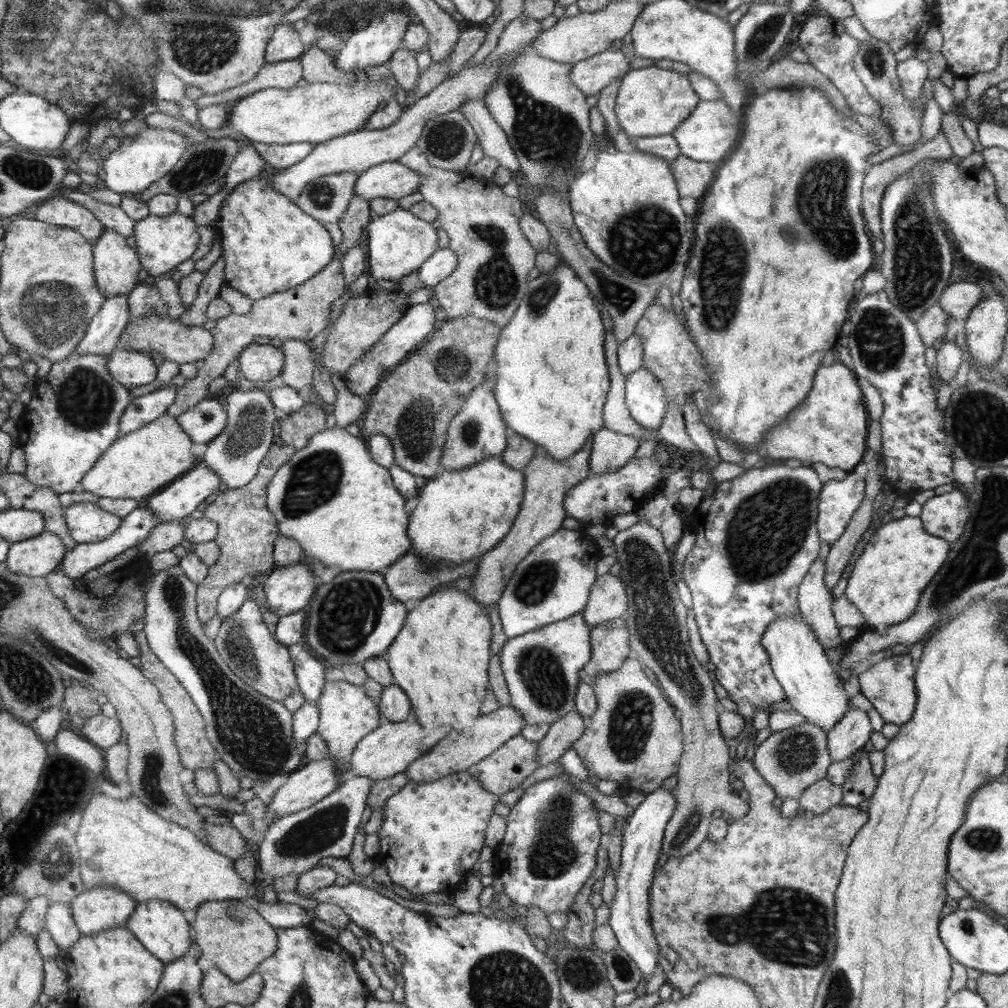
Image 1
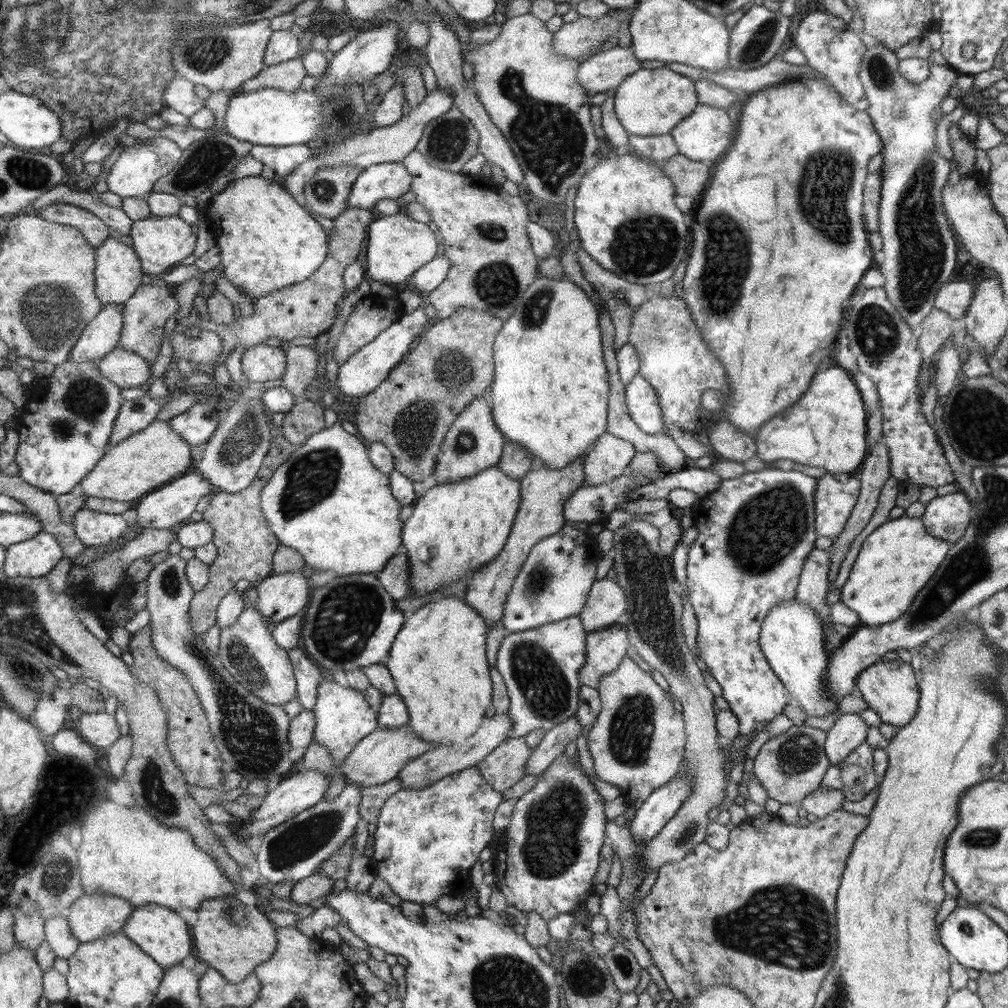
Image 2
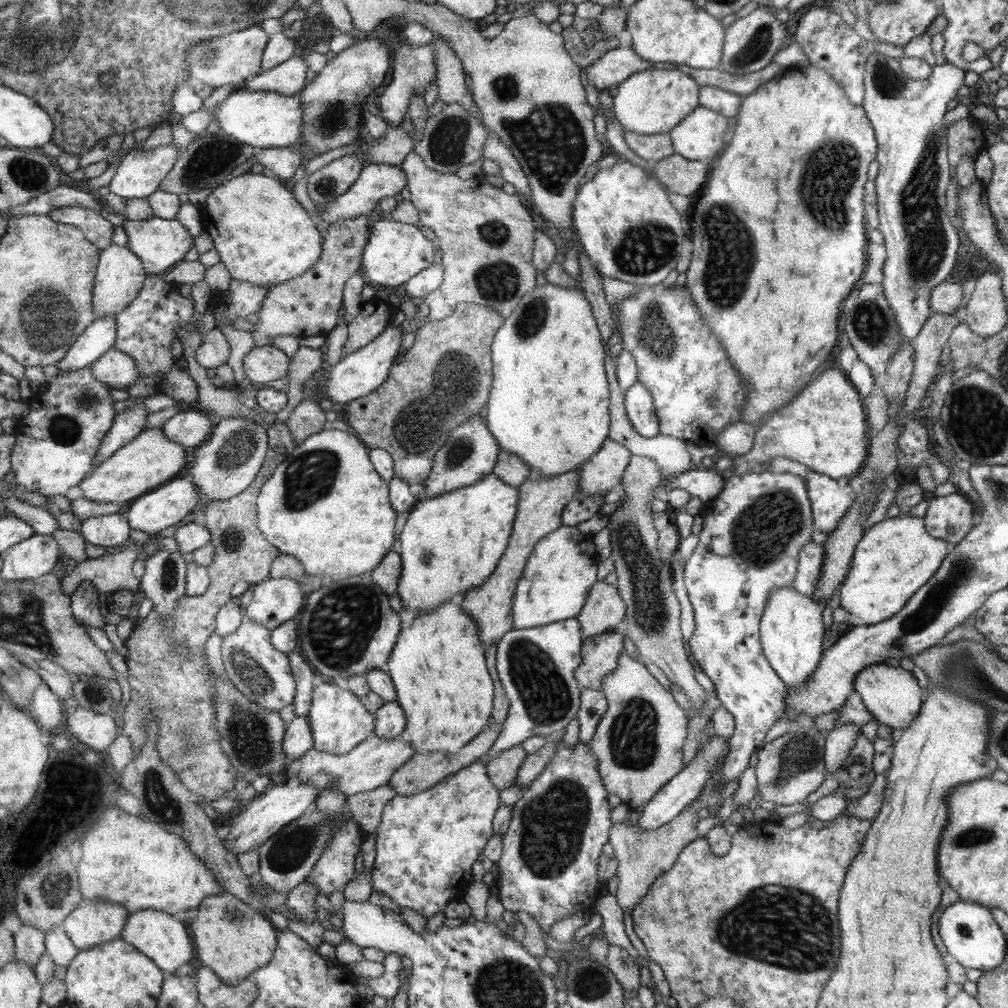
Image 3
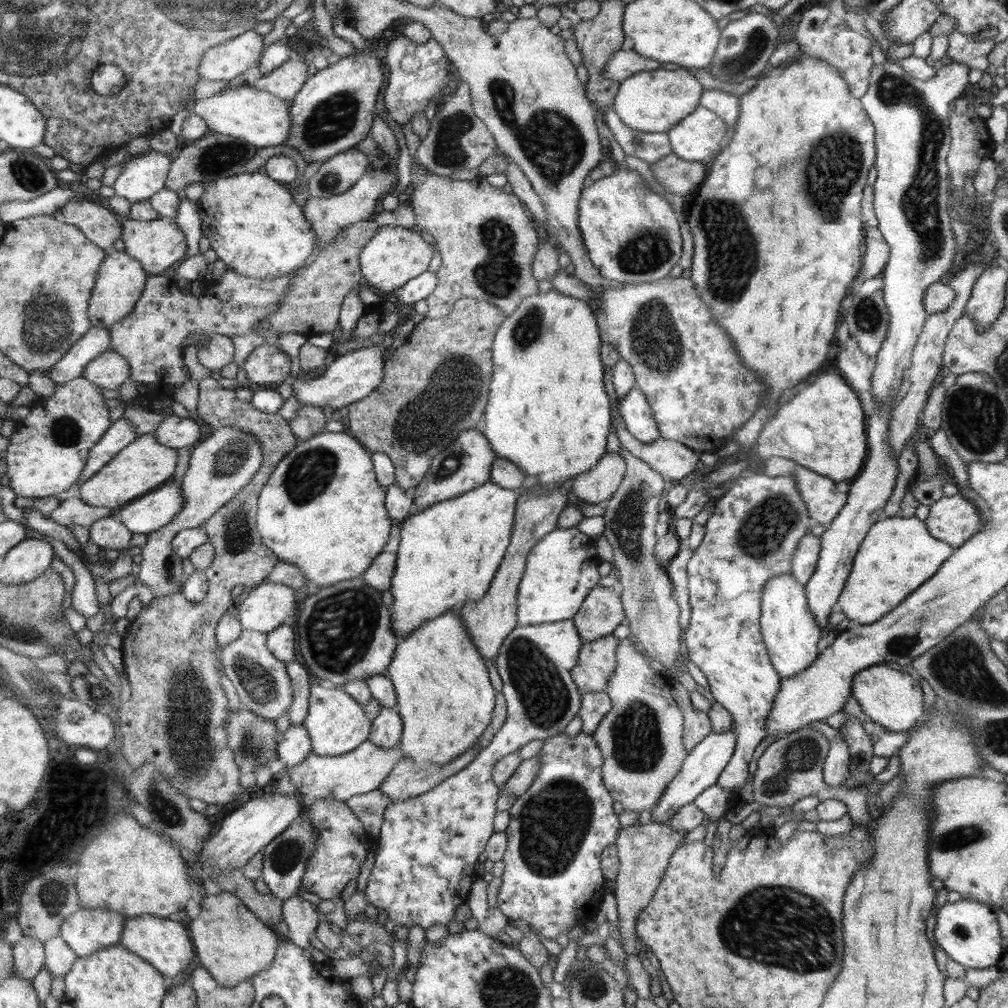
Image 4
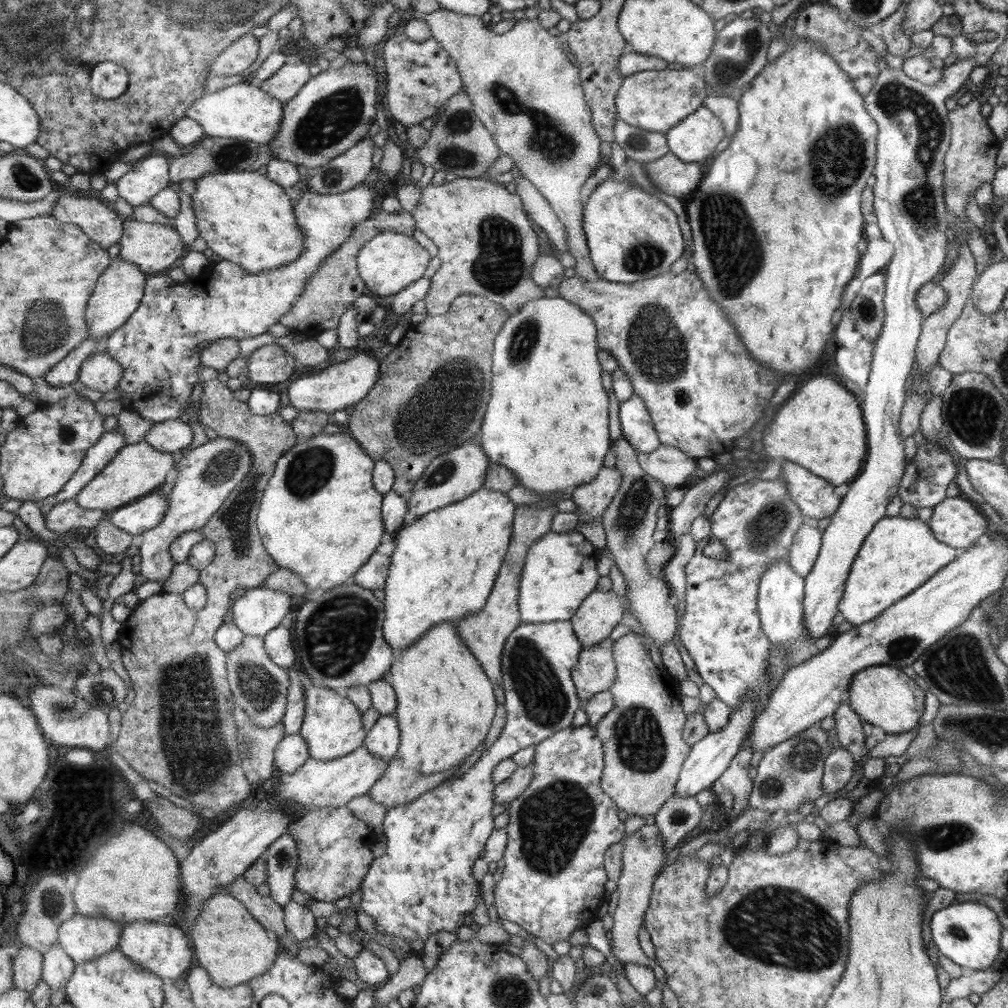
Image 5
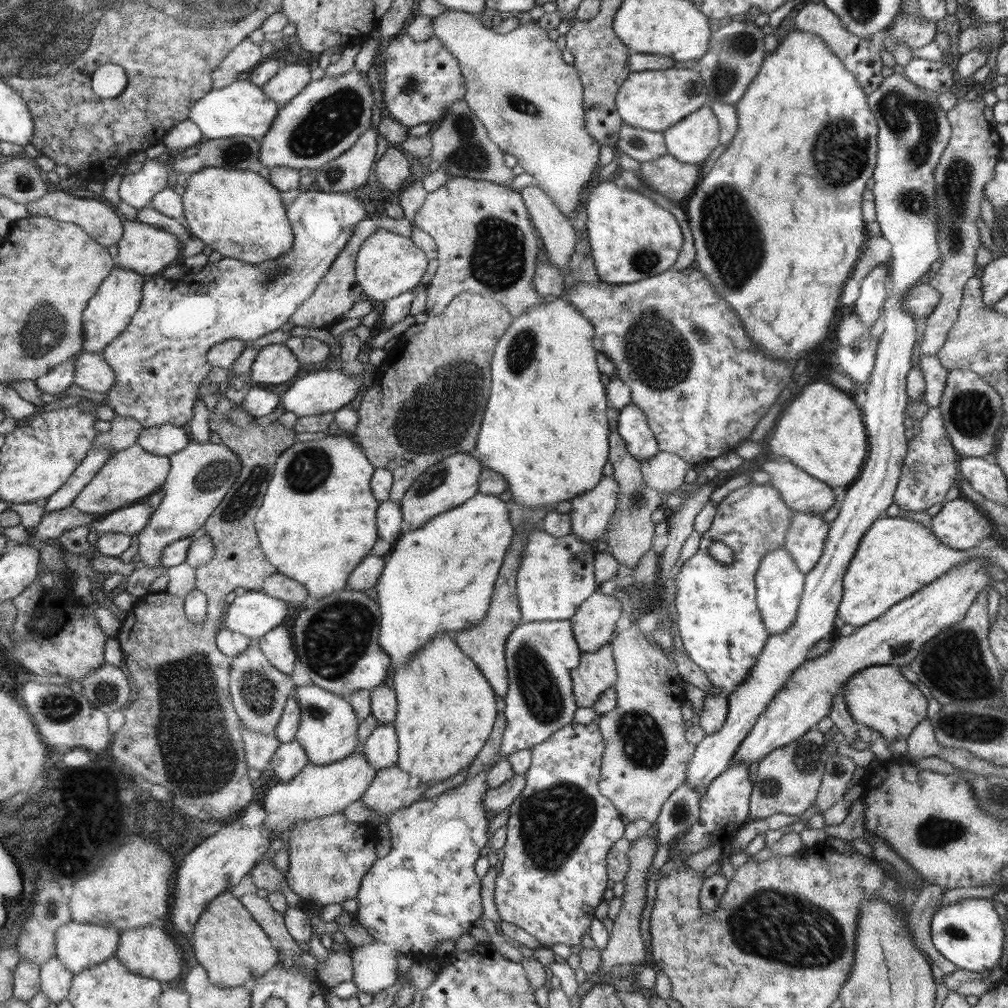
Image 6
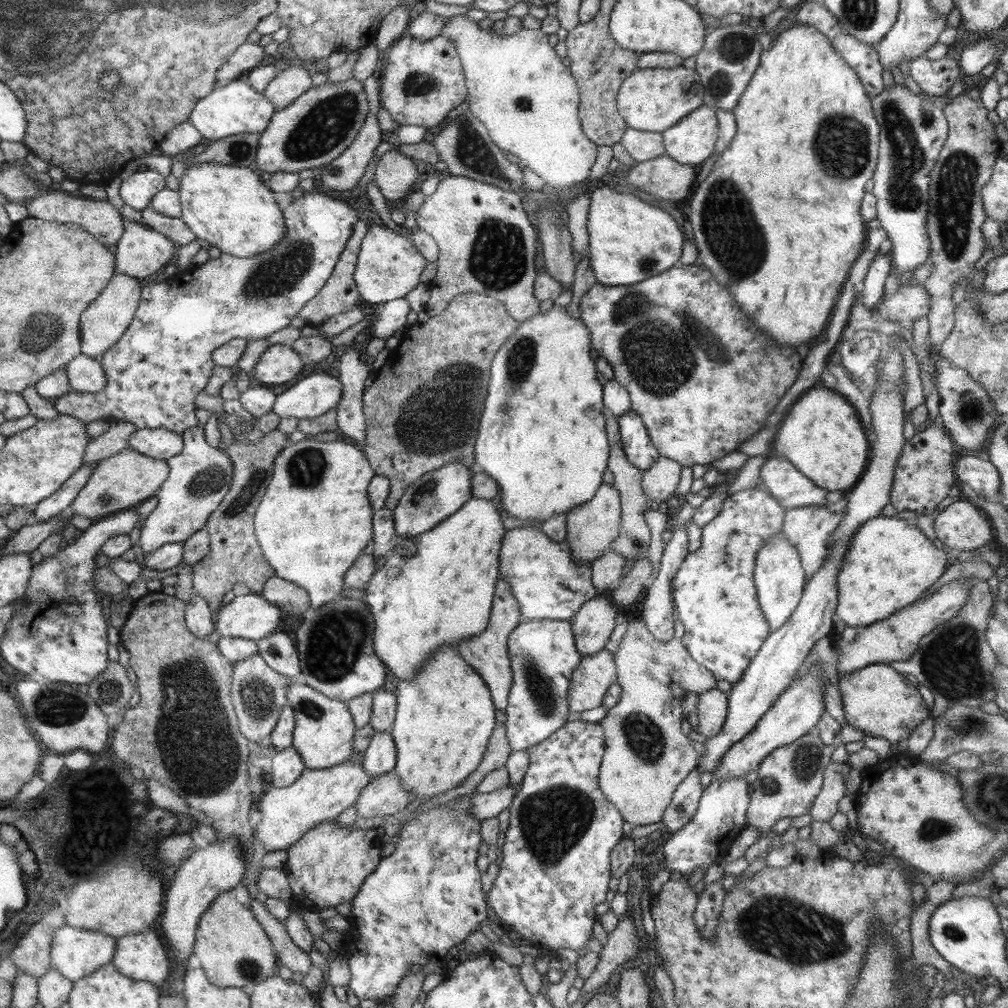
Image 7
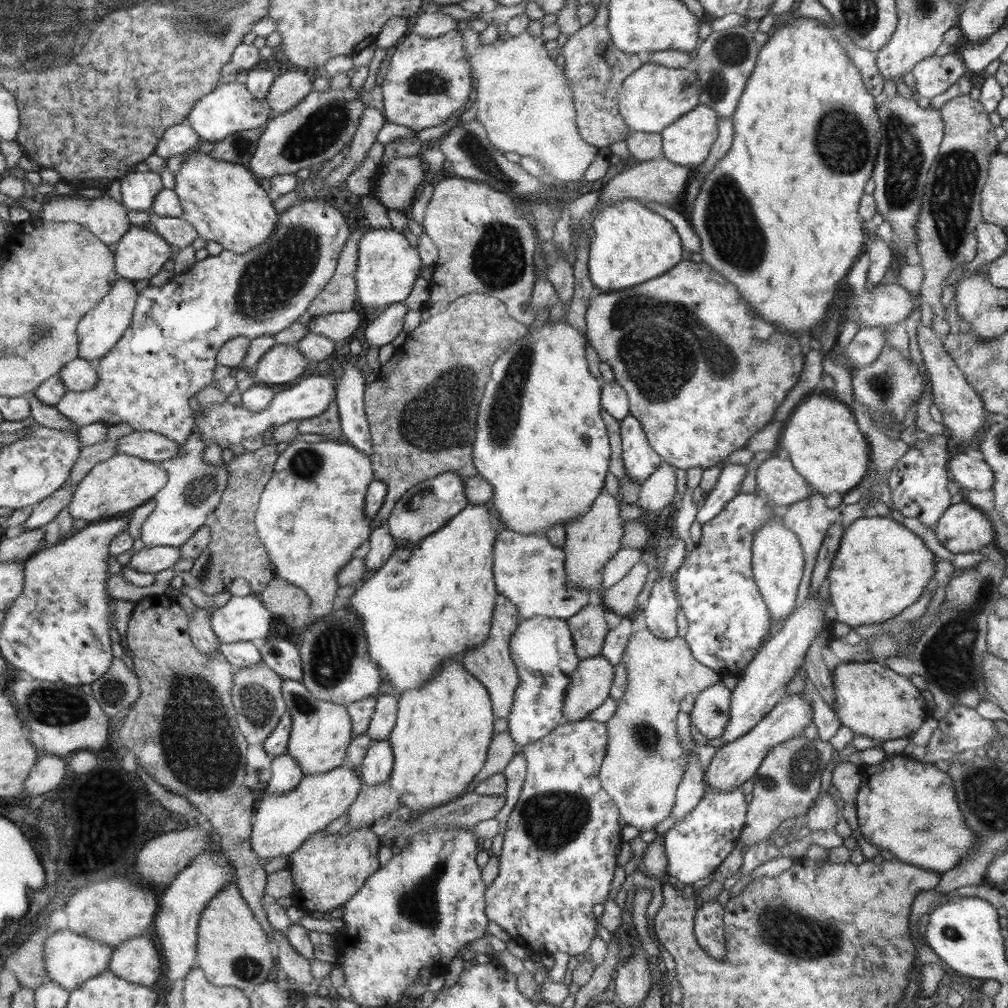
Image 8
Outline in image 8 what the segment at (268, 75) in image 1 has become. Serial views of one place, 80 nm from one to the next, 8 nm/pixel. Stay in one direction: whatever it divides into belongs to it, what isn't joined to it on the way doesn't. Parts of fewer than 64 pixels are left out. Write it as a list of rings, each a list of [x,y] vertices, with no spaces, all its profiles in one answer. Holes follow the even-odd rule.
[[[292,68],[286,73],[278,75],[265,101],[274,114],[290,111],[313,90],[313,79],[305,70]]]

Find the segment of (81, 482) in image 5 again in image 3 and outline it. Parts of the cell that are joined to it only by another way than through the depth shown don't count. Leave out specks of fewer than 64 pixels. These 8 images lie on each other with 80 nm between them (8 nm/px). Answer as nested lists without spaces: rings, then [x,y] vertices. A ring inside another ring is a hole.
[[[135,403],[118,413],[110,430],[102,439],[93,460],[93,466],[98,466],[103,460],[110,458],[121,446],[126,446],[137,434],[145,428],[145,416],[148,414],[143,403]]]

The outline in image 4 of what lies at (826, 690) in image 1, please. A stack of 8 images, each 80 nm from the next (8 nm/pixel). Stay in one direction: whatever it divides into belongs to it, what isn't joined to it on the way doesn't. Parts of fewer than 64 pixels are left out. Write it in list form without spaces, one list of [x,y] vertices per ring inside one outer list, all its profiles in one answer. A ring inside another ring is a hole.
[[[780,573],[764,584],[760,626],[768,658],[781,678],[796,676],[817,660],[817,645],[826,631],[816,625],[805,588],[794,580],[794,575]]]

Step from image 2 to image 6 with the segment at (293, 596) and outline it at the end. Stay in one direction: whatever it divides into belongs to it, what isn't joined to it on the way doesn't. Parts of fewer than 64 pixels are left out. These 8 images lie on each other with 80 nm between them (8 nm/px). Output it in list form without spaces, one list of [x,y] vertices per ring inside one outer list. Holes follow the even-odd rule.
[[[248,591],[229,604],[222,628],[259,639],[281,625],[288,614],[288,603],[262,591]]]

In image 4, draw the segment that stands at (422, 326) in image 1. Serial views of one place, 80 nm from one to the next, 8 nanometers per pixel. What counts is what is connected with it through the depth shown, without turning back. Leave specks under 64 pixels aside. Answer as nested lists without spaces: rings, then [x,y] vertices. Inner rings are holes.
[[[387,333],[384,342],[380,345],[362,347],[342,356],[332,355],[326,371],[319,377],[311,380],[294,380],[293,394],[301,405],[311,404],[321,409],[330,405],[336,411],[341,407],[366,399],[382,383],[386,348],[392,349],[392,342],[394,342],[392,335]]]

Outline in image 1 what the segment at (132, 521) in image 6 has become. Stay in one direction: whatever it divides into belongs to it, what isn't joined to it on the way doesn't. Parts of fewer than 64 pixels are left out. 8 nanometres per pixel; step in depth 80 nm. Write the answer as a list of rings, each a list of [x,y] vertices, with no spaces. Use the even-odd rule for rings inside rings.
[[[200,461],[168,486],[150,495],[145,507],[162,523],[180,520],[191,515],[200,502],[218,494],[220,484],[222,481],[217,472]]]

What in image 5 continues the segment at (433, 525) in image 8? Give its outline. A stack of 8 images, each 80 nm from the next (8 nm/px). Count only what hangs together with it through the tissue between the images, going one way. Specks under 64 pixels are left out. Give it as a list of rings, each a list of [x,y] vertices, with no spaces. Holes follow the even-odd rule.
[[[476,439],[467,440],[458,448],[453,448],[441,454],[427,465],[423,476],[418,478],[408,498],[408,512],[406,523],[414,522],[418,517],[438,510],[442,506],[464,500],[473,492],[483,487],[487,468],[491,462],[486,453],[480,448]]]

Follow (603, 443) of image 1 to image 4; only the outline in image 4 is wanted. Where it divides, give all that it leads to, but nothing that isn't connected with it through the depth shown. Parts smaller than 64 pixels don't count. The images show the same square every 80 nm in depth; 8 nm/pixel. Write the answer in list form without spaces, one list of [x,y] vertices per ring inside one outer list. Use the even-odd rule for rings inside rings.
[[[620,451],[605,452],[594,468],[571,481],[573,493],[588,504],[603,504],[619,489],[625,472],[626,461]]]

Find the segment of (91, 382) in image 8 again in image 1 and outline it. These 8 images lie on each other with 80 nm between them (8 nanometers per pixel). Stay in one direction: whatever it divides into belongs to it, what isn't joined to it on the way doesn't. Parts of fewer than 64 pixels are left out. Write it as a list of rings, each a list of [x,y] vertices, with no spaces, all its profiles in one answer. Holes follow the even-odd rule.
[[[116,348],[107,355],[107,367],[116,381],[128,390],[156,380],[157,367],[154,359],[140,351]]]

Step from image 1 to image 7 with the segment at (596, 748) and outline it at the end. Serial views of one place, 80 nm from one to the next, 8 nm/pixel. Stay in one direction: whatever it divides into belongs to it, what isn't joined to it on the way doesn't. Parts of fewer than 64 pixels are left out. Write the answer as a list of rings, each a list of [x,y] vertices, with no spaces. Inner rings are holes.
[[[642,618],[630,620],[628,630],[614,654],[617,682],[622,687],[622,694],[620,700],[608,709],[606,717],[599,723],[605,736],[605,751],[599,768],[600,790],[617,807],[623,819],[634,827],[660,822],[676,787],[699,763],[698,752],[690,738],[681,730],[681,698],[687,692],[701,693],[717,688],[714,675],[690,657],[681,640],[669,641],[660,642],[654,638]]]

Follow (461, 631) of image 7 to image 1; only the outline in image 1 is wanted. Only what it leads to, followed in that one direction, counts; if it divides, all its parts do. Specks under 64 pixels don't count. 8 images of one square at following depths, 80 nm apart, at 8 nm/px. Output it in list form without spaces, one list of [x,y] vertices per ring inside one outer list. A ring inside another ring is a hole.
[[[489,456],[486,460],[476,463],[474,466],[463,468],[463,470],[446,470],[437,479],[429,479],[426,485],[419,489],[418,504],[416,508],[409,514],[409,523],[407,524],[407,536],[411,542],[412,549],[421,556],[425,562],[435,562],[435,560],[443,560],[450,564],[462,564],[468,562],[477,556],[483,556],[485,551],[489,551],[492,547],[496,546],[506,533],[511,529],[516,515],[520,510],[521,502],[524,500],[523,492],[525,489],[525,478],[522,470],[510,468],[501,459],[500,456]]]

